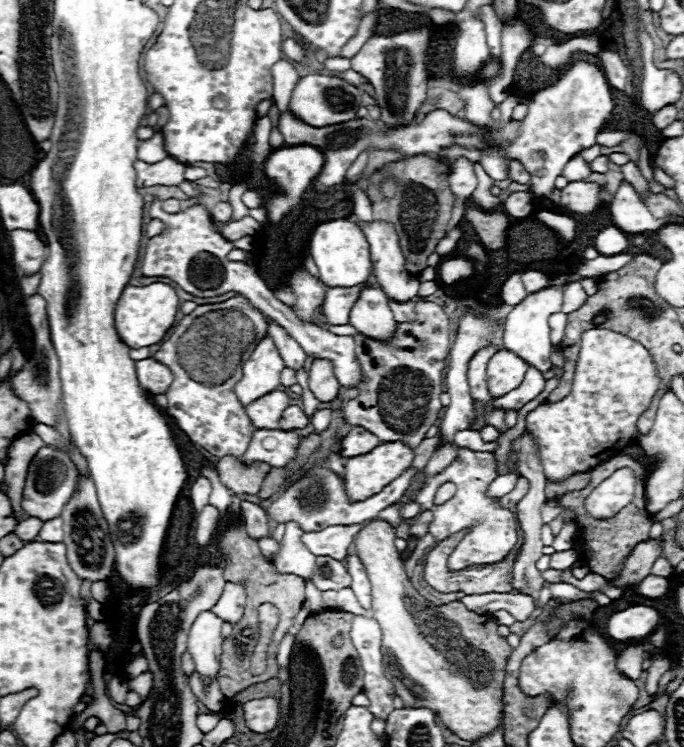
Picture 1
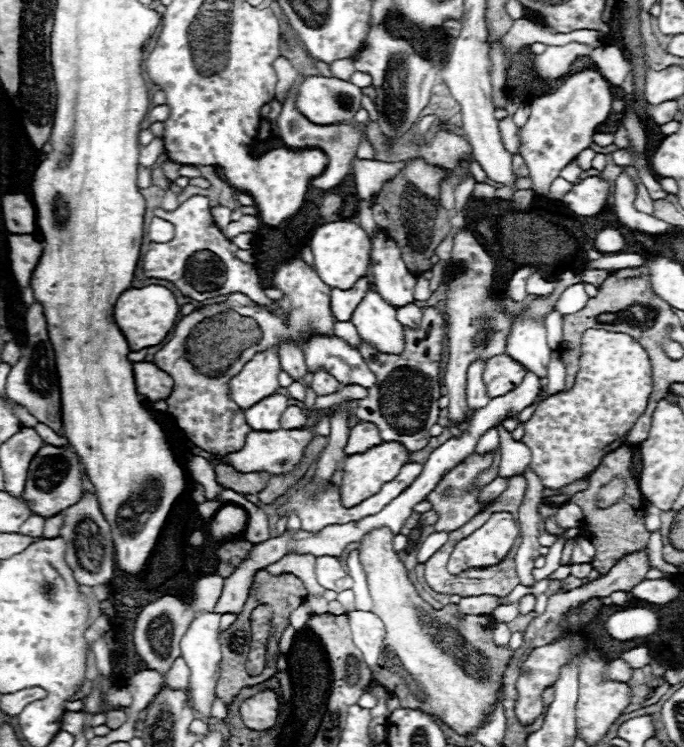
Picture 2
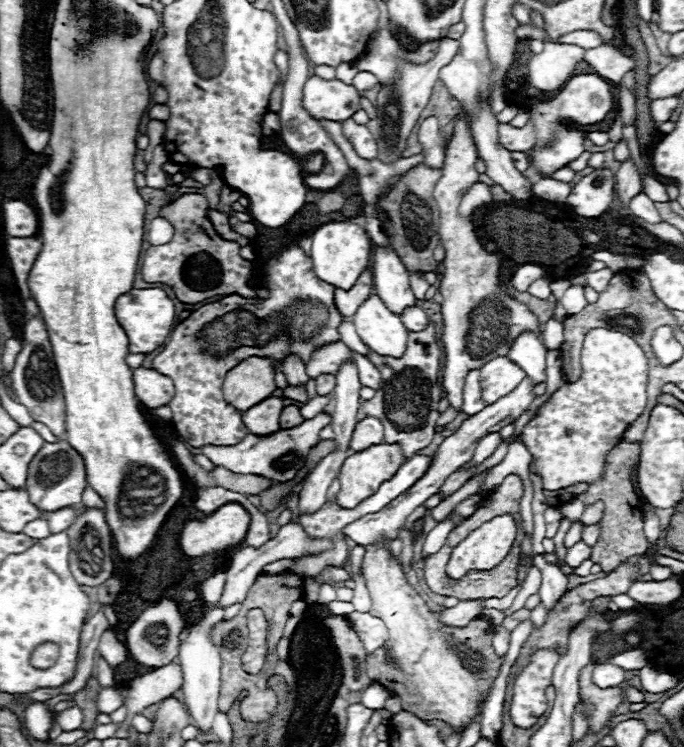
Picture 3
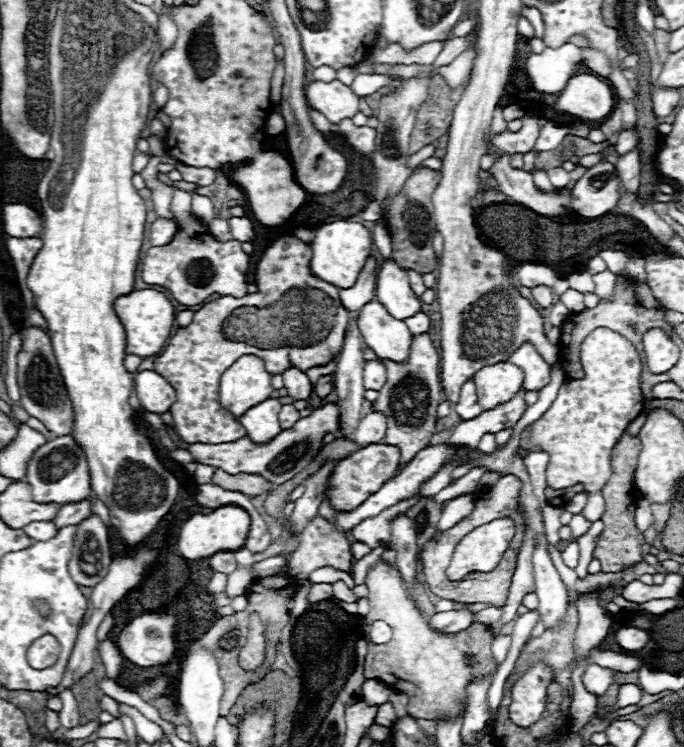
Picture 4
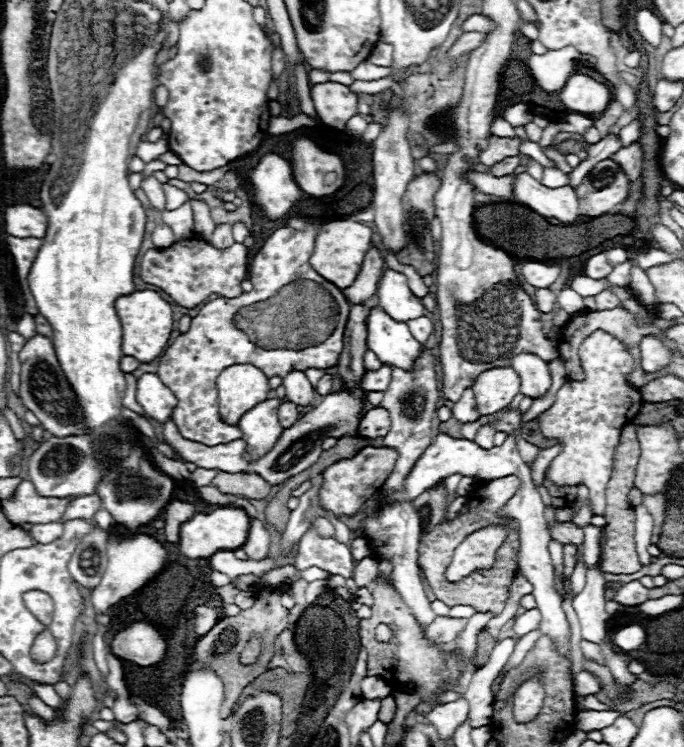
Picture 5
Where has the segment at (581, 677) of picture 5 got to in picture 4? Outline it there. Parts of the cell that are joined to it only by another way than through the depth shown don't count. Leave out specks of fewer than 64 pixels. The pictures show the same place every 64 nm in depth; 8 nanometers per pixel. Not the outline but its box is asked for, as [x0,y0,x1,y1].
[582,664,614,694]

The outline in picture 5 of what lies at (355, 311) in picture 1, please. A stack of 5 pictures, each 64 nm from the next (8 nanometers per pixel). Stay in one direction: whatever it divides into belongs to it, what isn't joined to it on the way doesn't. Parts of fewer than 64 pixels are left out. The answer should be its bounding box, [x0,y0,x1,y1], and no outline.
[368,306,424,370]

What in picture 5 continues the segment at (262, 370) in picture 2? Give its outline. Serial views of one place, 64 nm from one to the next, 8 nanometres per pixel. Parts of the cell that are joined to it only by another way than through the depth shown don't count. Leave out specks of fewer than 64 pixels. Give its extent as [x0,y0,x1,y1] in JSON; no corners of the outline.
[216,364,268,424]

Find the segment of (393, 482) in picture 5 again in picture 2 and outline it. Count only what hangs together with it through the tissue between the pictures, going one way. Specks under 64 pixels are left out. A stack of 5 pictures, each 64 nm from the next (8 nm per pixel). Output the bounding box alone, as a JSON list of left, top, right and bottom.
[352,308,444,452]

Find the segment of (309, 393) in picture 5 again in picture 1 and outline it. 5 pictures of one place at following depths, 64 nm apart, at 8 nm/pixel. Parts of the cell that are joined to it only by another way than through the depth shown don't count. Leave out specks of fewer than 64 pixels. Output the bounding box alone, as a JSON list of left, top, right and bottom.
[268,324,306,370]

